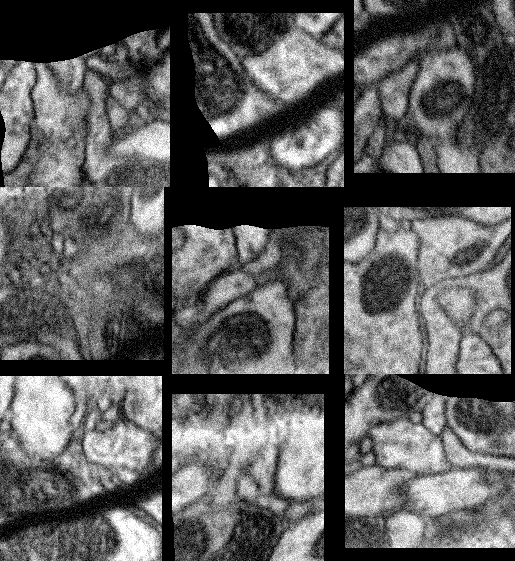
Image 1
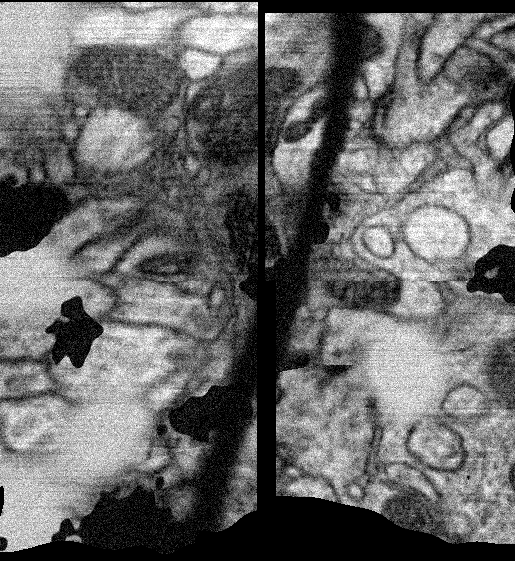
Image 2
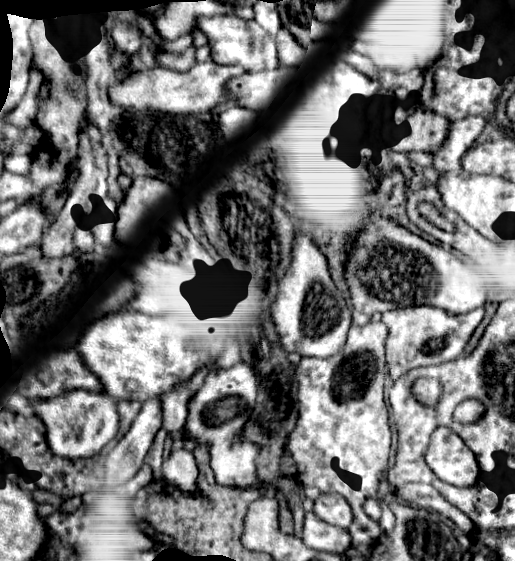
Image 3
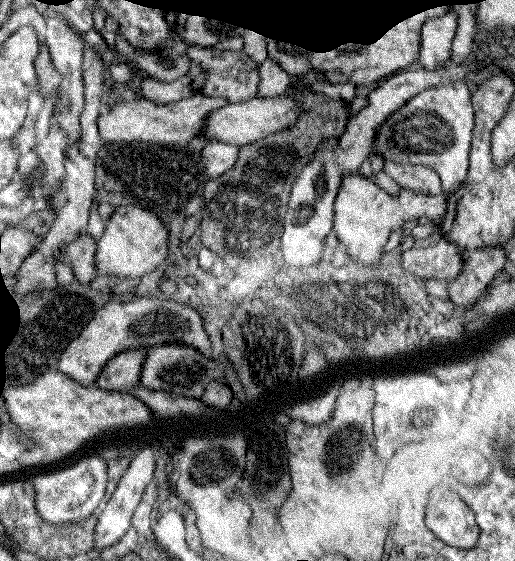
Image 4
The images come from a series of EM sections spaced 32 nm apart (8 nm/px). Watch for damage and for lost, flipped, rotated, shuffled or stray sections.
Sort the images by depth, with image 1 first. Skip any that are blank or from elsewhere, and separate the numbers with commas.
1, 3, 4, 2

